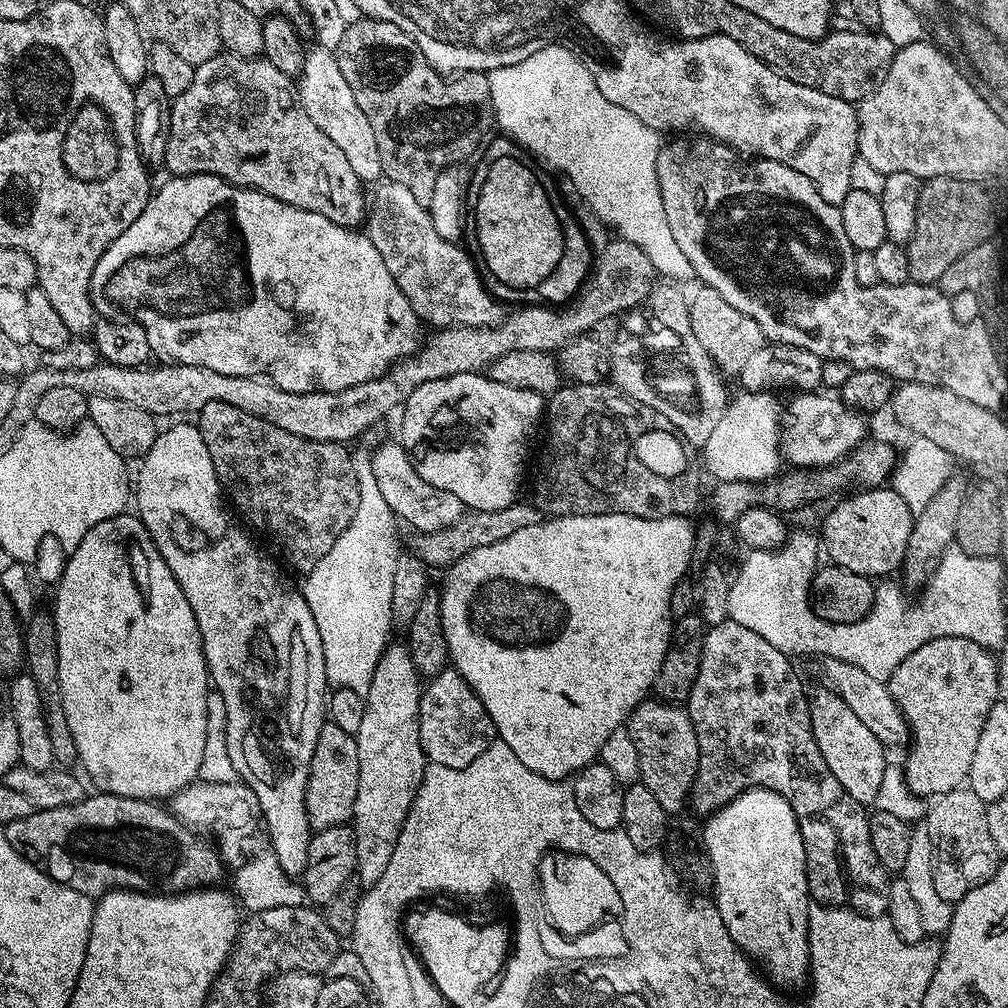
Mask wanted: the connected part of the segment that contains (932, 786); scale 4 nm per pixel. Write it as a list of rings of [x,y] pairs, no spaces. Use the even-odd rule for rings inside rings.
[[[934,638],[934,642],[918,646],[886,681],[892,703],[908,724],[910,747],[904,760],[904,780],[916,796],[935,798],[953,792],[968,779],[978,734],[989,710],[998,703],[998,664],[993,653],[980,647],[984,646],[966,638]]]

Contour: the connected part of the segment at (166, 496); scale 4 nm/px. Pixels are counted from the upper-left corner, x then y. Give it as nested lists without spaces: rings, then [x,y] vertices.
[[[184,422],[169,423],[172,425],[165,432],[163,429],[157,435],[154,446],[150,446],[150,450],[139,461],[140,473],[137,476],[135,473],[134,476],[134,512],[146,526],[154,546],[158,546],[158,554],[162,554],[162,558],[166,558],[166,566],[170,566],[170,574],[174,574],[174,578],[178,578],[178,586],[182,586],[182,594],[186,594],[186,602],[190,602],[190,610],[194,610],[194,618],[198,622],[198,630],[202,634],[202,646],[204,647],[204,657],[208,663],[211,687],[220,692],[226,702],[226,750],[230,750],[230,762],[234,762],[237,777],[247,784],[250,790],[254,790],[254,794],[258,798],[262,824],[266,832],[268,828],[267,843],[272,848],[273,854],[277,856],[278,864],[288,877],[300,878],[304,875],[306,854],[310,850],[313,833],[312,827],[308,825],[308,815],[306,814],[306,782],[310,774],[310,762],[314,758],[314,746],[318,746],[318,734],[326,722],[326,693],[330,688],[326,678],[326,666],[322,658],[322,638],[318,638],[318,626],[314,622],[314,614],[310,614],[310,606],[306,606],[303,591],[297,585],[295,588],[284,577],[285,569],[279,563],[276,565],[232,521],[233,513],[222,495],[220,479],[216,476],[214,462],[210,462],[210,450],[206,450],[206,442],[202,442],[199,427],[195,423],[180,423]]]

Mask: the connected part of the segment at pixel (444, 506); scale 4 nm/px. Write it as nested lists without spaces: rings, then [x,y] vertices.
[[[380,444],[376,453],[371,453],[370,459],[374,482],[378,482],[378,491],[381,492],[386,506],[390,506],[397,521],[404,523],[405,520],[413,528],[413,533],[427,534],[434,530],[446,530],[446,526],[454,526],[454,522],[458,522],[464,515],[465,506],[458,498],[454,498],[454,494],[447,490],[438,490],[430,486],[430,482],[418,478],[403,444]]]

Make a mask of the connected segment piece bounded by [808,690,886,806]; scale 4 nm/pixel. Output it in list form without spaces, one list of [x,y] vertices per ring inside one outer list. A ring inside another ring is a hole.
[[[819,690],[811,693],[808,713],[812,723],[812,737],[818,742],[818,750],[822,750],[822,758],[826,758],[826,766],[830,766],[830,774],[838,778],[842,784],[842,790],[850,794],[862,806],[868,803],[880,792],[884,784],[884,745],[854,718],[854,714],[845,704],[841,703],[833,692]]]

